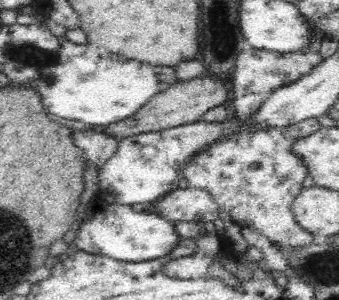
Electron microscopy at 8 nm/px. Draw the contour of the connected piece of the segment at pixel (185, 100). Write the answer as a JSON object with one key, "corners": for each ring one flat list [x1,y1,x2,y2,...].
{"corners":[[207,74,191,80,177,81,169,88,163,89,153,98,150,98,149,102,143,104,143,108,139,108,133,116,97,129,111,135,111,137,120,139,143,132,155,132,160,129,175,128,179,125,194,123,199,121,208,110,219,106,219,104,224,104,227,100,229,92,223,81,224,79,211,77]]}

